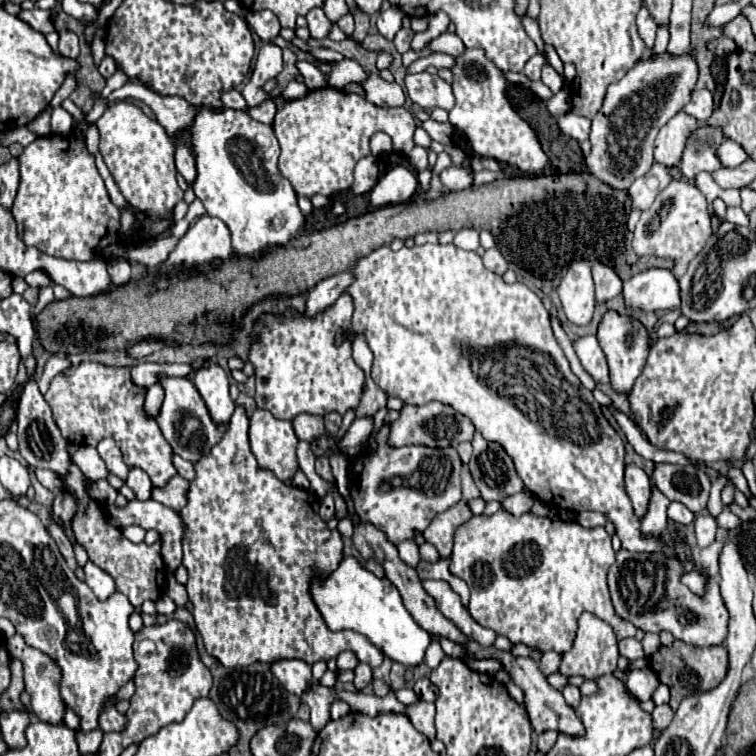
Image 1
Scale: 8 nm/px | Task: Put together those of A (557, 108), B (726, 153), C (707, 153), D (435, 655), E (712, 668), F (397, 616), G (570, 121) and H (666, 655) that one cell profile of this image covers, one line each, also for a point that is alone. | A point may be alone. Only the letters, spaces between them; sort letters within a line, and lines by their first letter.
A
B
C
D
E H
F
G

